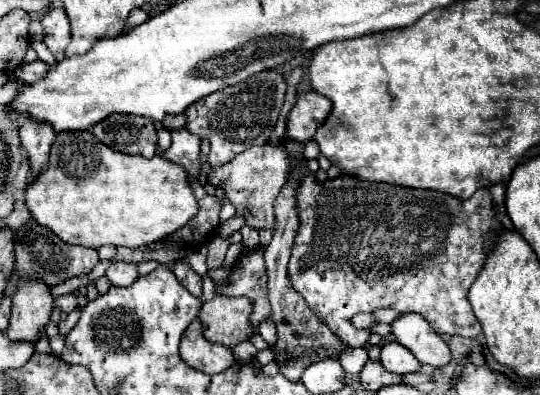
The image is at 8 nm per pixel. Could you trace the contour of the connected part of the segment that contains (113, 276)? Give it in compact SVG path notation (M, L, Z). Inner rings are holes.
M116 262L108 268L106 272L108 280L114 284L114 286L130 286L134 284L134 280L138 280L138 268L134 264L124 264L124 262Z

